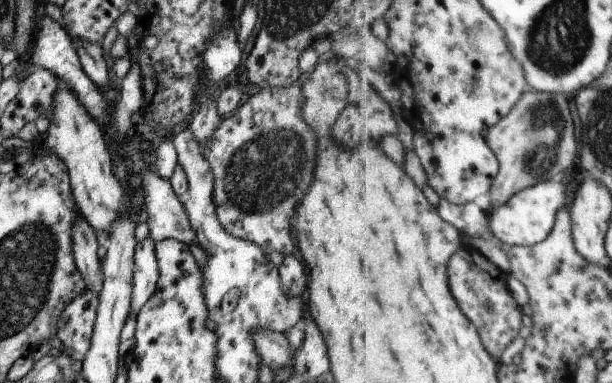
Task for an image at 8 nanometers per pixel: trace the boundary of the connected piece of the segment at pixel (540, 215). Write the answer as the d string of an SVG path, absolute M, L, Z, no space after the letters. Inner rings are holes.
M551 179L536 183L487 213L490 232L507 248L541 243L556 227L555 217L561 207L565 207L565 201L567 201L567 187L562 181Z

